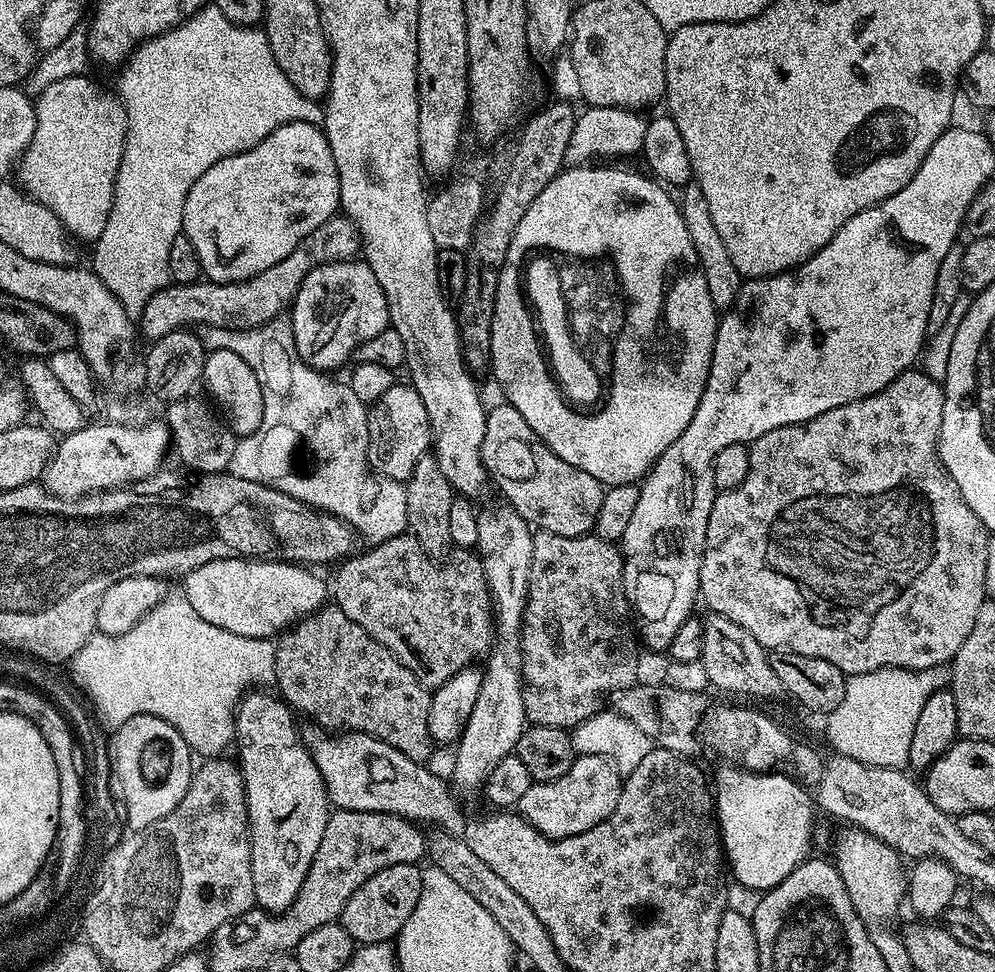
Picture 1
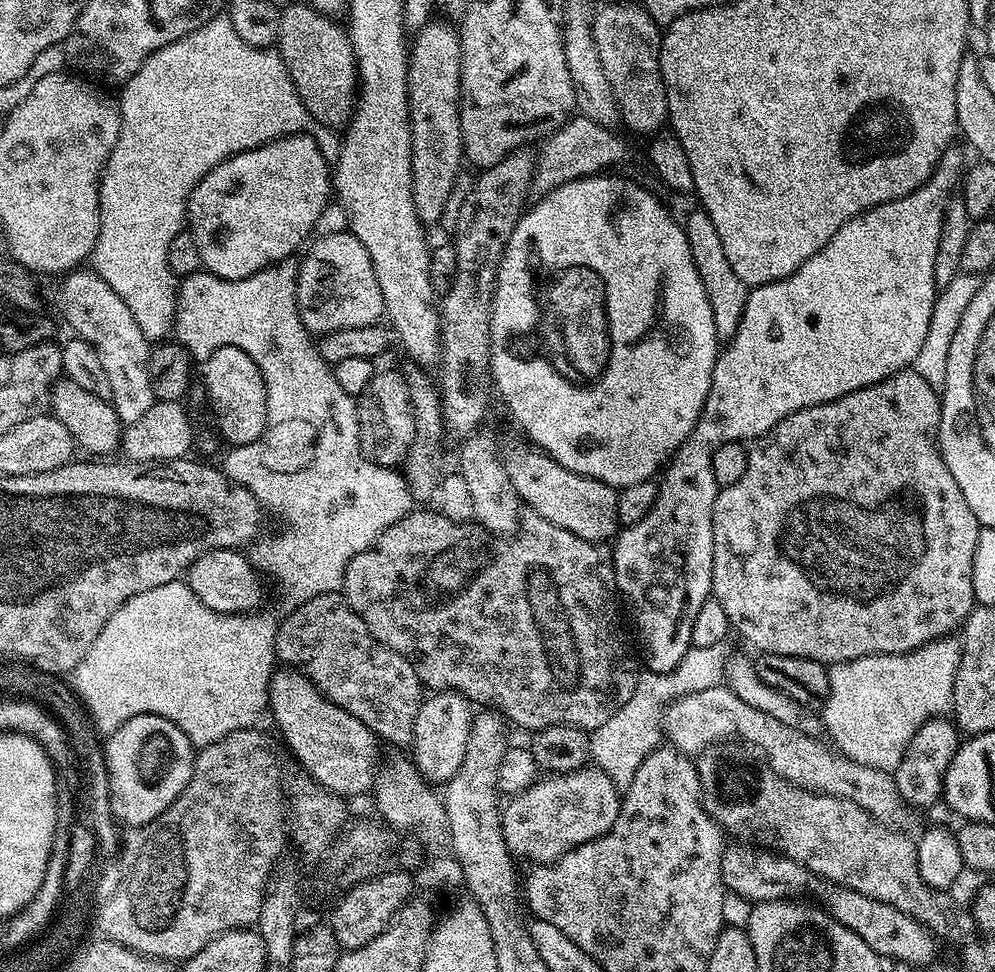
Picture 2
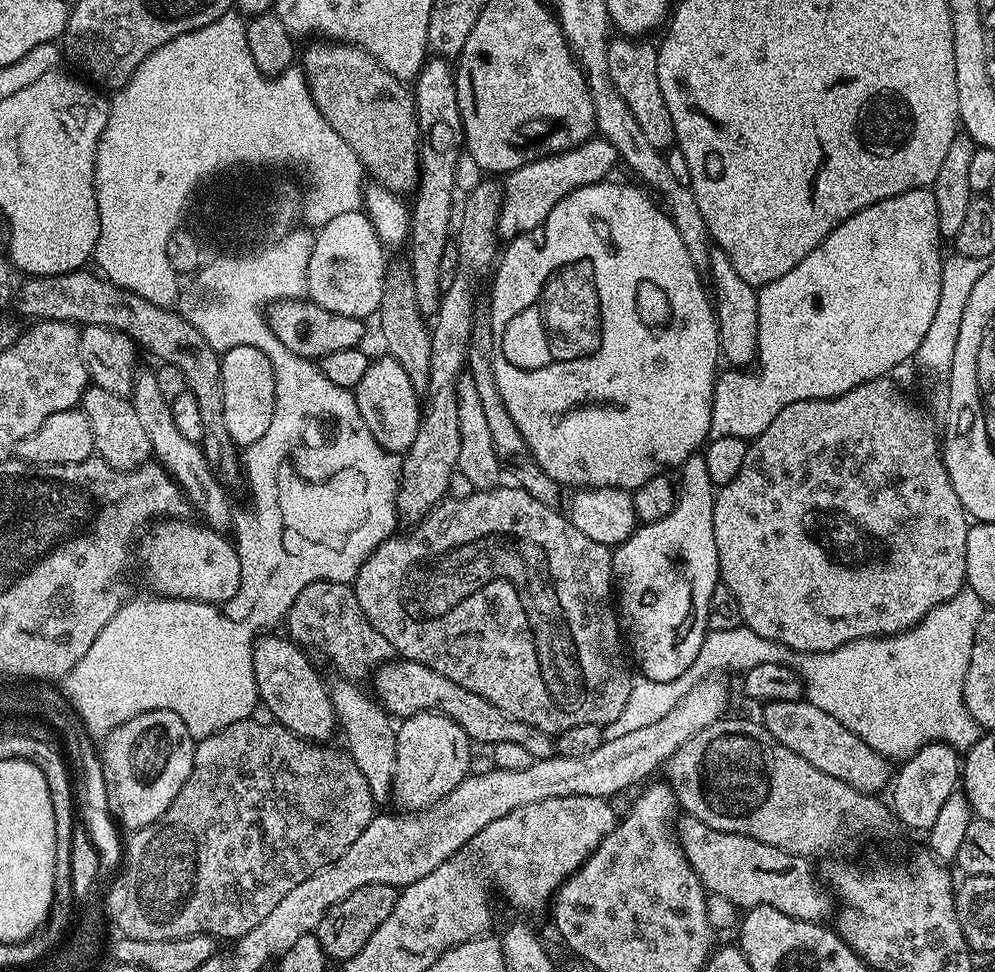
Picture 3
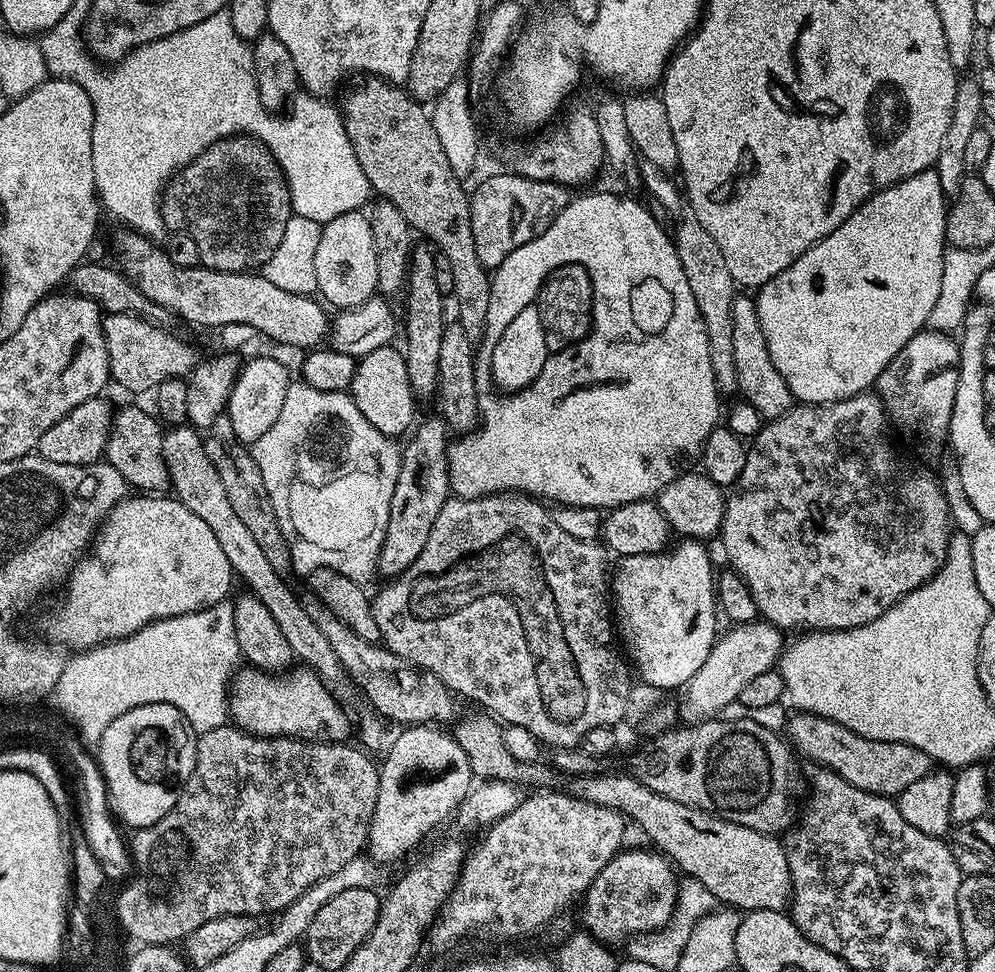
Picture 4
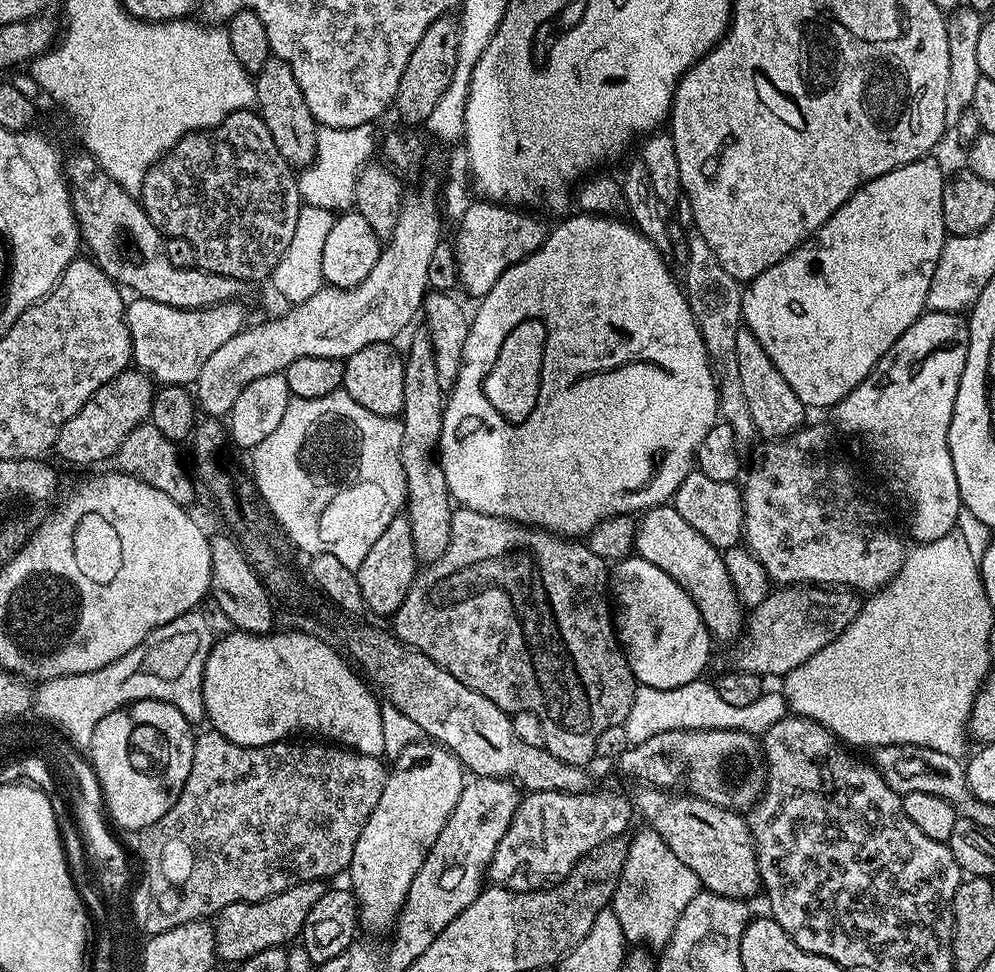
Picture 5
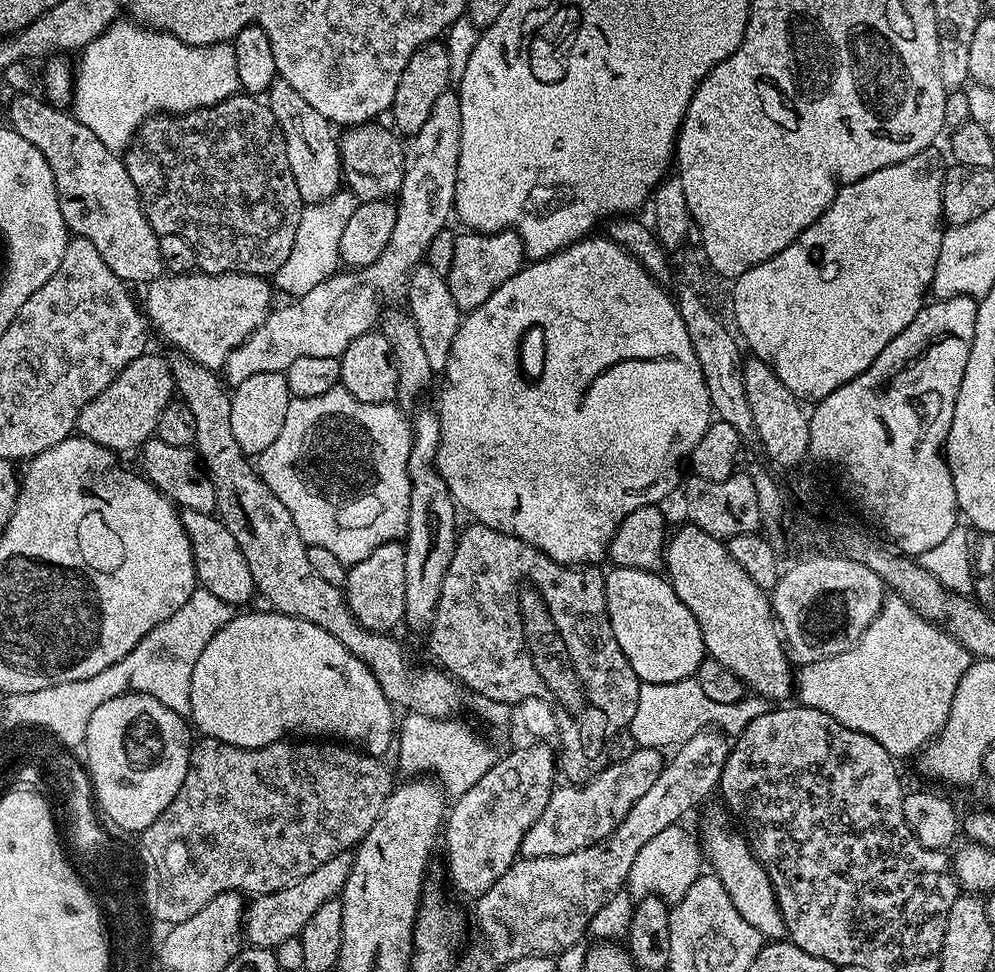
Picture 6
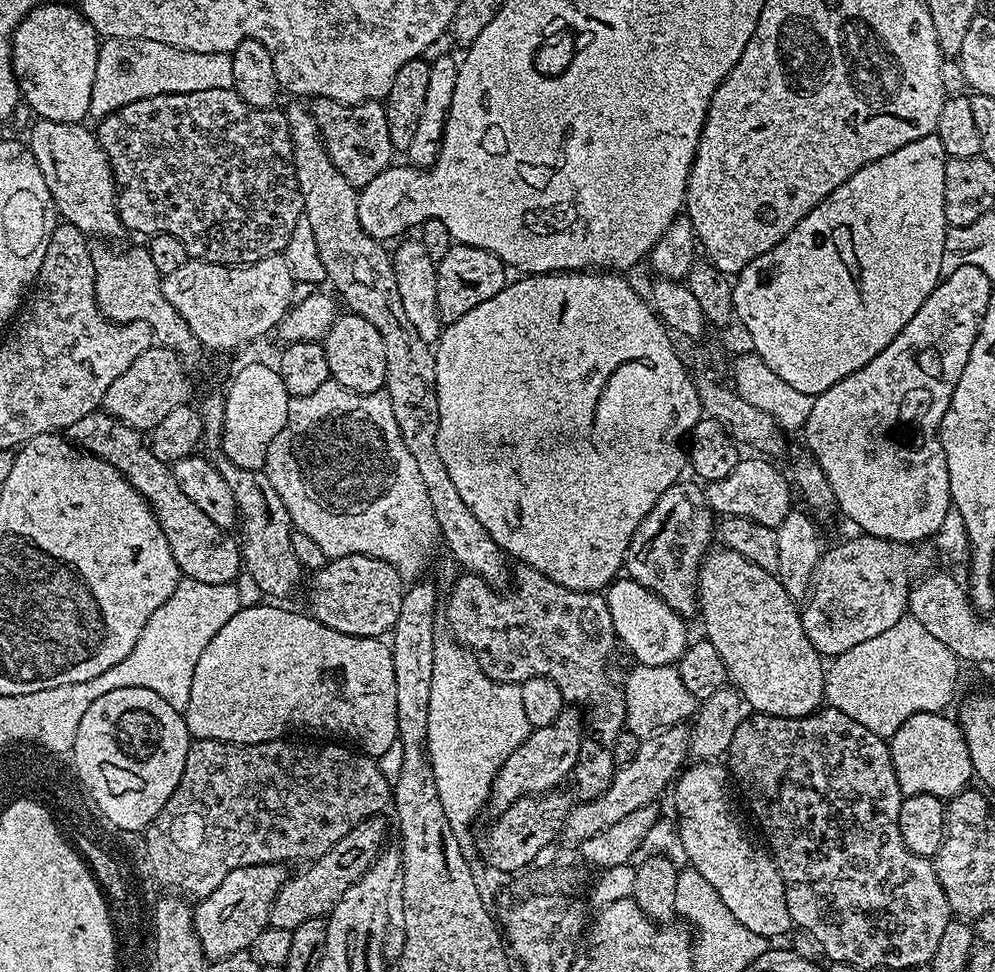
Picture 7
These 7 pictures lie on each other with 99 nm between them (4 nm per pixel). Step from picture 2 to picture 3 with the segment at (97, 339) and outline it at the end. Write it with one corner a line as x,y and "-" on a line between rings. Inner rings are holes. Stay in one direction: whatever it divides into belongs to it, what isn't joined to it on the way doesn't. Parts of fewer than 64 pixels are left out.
140,370
135,373
130,399
134,414
138,414
139,421
150,437
155,463
162,465
168,471
172,481
184,491
184,497
187,498
189,505
195,511
197,508
204,515
203,523
207,527
215,528
221,534
227,533
229,531
227,528
232,524
232,504
228,501
229,489
213,474
211,466
204,457
204,449
199,443
181,436
173,426
170,401
162,398
155,371

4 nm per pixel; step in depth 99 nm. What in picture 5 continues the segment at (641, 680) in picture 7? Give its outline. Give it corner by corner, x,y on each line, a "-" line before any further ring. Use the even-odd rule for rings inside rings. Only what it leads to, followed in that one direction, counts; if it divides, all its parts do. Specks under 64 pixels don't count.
704,678
691,680
686,682
686,686
678,686
677,688
655,688
645,684
639,685
634,694
634,702
630,706
630,714
623,722
629,745
645,742
645,740
652,738
656,734
663,734
672,730
710,731
738,728
742,732
748,732
751,736
760,738
763,737
766,730
770,730
770,726
774,726
774,722
780,720
782,709
780,709
780,696
778,693
765,690
750,706
730,706
730,702
725,702
717,694
715,687
711,683
707,684
706,680

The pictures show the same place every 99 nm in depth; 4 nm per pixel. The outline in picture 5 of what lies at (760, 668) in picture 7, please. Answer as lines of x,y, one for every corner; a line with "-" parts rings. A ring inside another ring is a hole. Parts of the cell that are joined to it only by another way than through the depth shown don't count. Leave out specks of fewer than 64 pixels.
671,503
658,504
647,509
639,517
634,537
635,555
641,556
655,568
666,570
686,594
698,606
698,614
702,614
702,622
708,628
708,635
713,641
732,640
741,635
742,621
746,612
736,596
734,584
730,582
730,574
726,574
726,562
721,549
715,548

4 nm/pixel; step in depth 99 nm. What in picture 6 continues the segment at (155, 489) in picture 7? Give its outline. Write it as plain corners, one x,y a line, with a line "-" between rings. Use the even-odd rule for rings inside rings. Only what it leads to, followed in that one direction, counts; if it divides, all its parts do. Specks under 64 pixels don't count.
189,508
180,512
180,521
190,538
199,587
205,588
213,601
221,600
224,604
244,604
251,596
254,596
256,583
250,574
250,566
246,566
246,554
242,554
242,546
238,546
238,542
234,542
234,534
230,534
230,530
226,530
224,523
215,515
207,516
198,510

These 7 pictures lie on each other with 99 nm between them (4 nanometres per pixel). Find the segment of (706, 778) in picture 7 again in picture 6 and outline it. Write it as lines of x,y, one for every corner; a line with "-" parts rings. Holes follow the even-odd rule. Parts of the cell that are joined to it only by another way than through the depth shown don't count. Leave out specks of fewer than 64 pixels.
727,811
712,812
704,820
704,829
698,832
698,843
702,849
703,859
712,867
711,871
726,888
726,894
730,896
730,902
734,904
734,910
764,935
765,941
780,942
785,939
784,919
780,908
776,905
776,895
772,889
770,878
766,870
760,864
760,860
752,853
752,847
748,845
743,831
735,827
728,828
730,816

